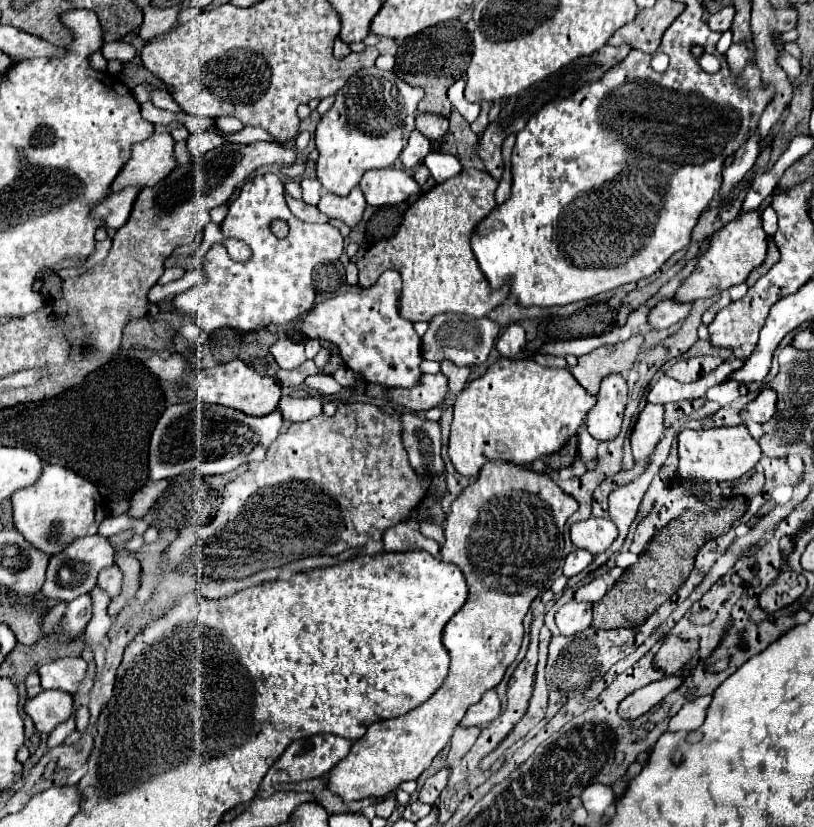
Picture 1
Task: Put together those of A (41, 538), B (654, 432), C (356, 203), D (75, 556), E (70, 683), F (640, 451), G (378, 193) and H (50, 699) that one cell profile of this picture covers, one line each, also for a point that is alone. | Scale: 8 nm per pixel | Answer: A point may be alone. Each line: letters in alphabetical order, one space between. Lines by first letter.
A
B F
C
D
E
G
H

